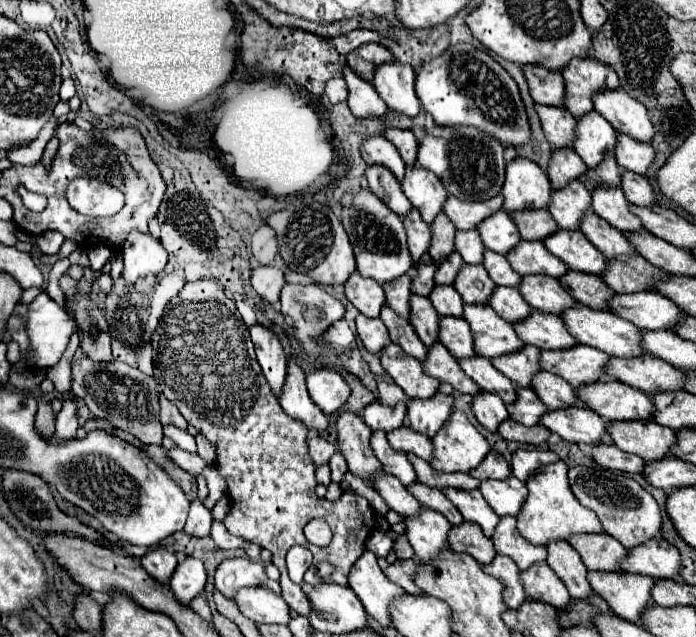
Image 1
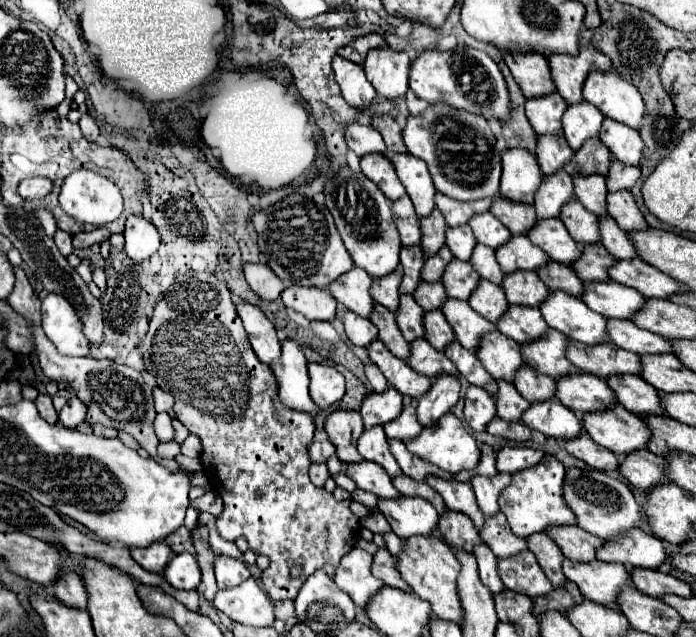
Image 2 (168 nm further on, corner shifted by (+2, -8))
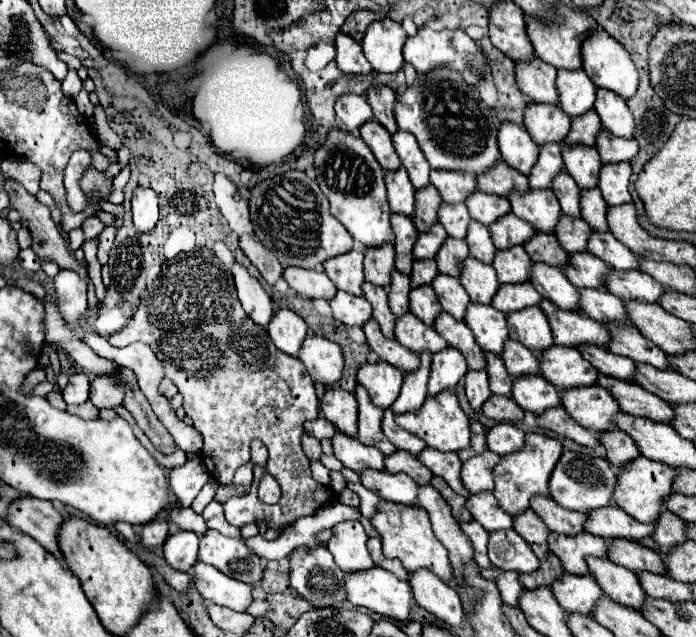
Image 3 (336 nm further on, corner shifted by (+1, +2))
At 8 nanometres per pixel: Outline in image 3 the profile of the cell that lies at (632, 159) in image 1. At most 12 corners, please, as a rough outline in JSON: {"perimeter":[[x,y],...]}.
{"perimeter":[[597,90],[595,112],[607,132],[633,138],[633,114],[613,92]]}

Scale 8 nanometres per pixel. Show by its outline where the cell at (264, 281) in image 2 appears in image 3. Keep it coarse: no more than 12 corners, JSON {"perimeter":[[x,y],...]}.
{"perimeter":[[243,234],[239,246],[271,286],[283,276],[279,260]]}

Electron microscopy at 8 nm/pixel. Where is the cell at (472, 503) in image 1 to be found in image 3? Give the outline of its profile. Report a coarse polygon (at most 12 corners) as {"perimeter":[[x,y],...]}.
{"perimeter":[[435,448],[421,452],[419,460],[441,476],[457,494],[471,492],[461,482],[461,460]]}

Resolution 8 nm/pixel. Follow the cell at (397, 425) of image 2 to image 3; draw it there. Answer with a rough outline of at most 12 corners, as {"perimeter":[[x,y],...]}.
{"perimeter":[[429,352],[421,368],[405,374],[395,414],[417,412],[427,398]]}

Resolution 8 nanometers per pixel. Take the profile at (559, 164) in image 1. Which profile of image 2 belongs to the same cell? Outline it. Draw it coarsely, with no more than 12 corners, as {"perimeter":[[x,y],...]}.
{"perimeter":[[538,136],[536,158],[546,176],[564,168],[574,150]]}

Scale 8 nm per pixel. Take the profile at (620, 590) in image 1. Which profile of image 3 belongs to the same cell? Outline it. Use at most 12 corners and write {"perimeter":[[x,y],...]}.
{"perimeter":[[549,536],[569,574],[587,576],[587,556],[607,558],[599,536]]}

